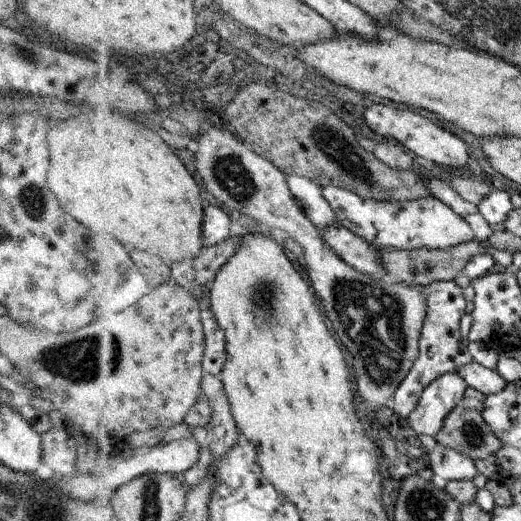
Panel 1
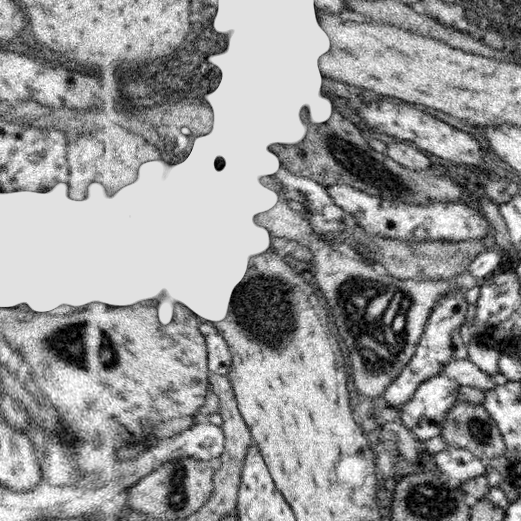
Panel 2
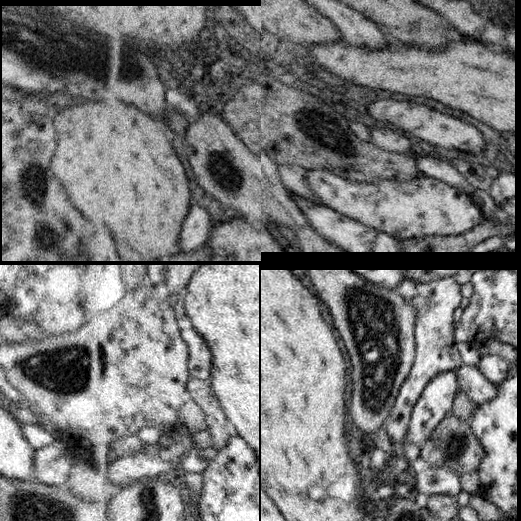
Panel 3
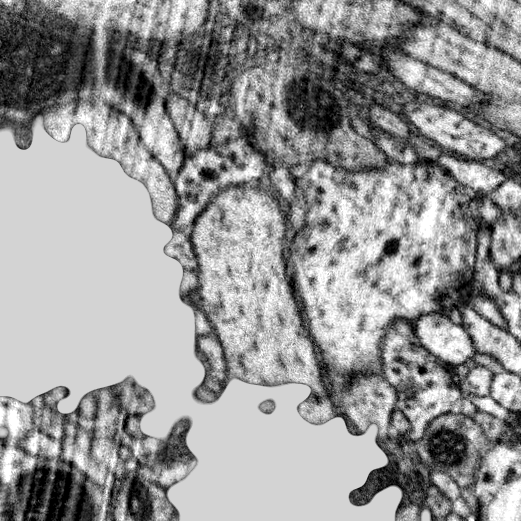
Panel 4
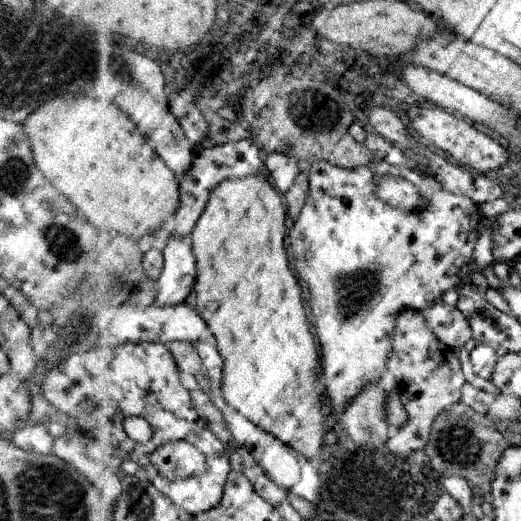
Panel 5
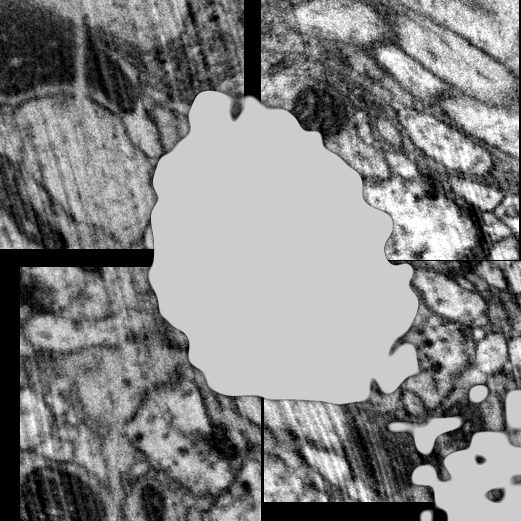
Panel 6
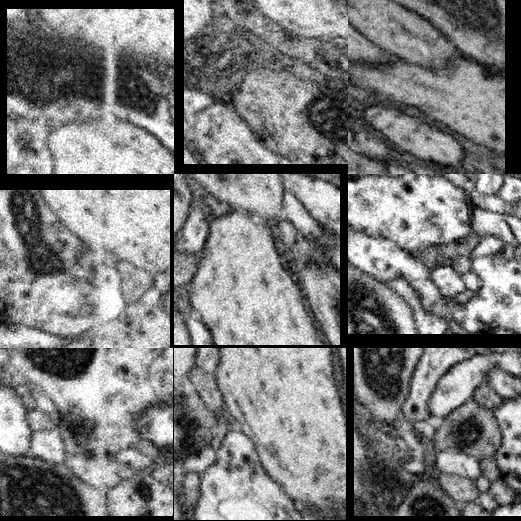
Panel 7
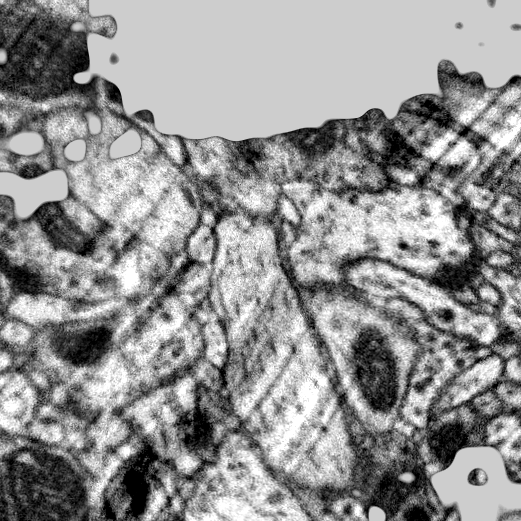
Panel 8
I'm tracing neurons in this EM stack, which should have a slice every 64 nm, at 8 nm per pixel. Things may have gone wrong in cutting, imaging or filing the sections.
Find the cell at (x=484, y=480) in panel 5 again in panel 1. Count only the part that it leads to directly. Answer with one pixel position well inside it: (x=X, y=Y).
(x=465, y=430)

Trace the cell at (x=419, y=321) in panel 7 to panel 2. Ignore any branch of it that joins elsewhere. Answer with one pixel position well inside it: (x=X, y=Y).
(x=441, y=344)

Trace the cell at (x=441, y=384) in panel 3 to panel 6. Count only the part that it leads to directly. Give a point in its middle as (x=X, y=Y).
(x=492, y=357)

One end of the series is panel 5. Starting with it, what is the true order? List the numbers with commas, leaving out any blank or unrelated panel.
5, 4, 6, 8, 7, 3, 1, 2

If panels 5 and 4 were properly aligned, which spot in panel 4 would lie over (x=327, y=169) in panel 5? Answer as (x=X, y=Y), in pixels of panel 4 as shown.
(x=331, y=166)

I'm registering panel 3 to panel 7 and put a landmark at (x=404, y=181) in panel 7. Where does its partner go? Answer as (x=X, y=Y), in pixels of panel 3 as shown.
(x=410, y=182)

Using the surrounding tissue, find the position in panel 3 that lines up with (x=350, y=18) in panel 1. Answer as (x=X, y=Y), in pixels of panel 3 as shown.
(x=347, y=17)

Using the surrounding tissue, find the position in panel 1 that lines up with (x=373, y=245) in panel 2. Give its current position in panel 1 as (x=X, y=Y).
(x=364, y=247)

